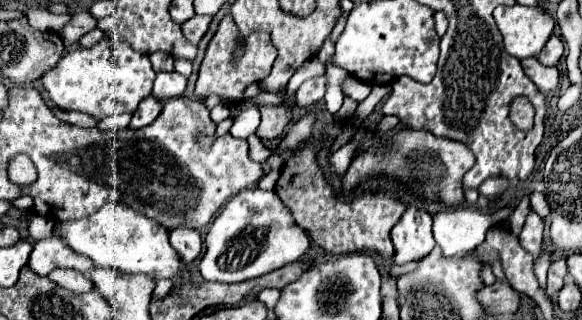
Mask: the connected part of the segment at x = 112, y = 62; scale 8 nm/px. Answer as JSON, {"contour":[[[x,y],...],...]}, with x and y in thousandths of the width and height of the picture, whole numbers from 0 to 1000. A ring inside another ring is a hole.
{"contour":[[[175,122],[155,153],[117,159],[93,216],[72,241],[76,278],[86,291],[86,309],[113,347],[144,347],[165,372],[179,372],[192,353],[230,347],[237,322],[261,291],[265,216],[254,191],[254,172],[230,159],[213,128]]]}

